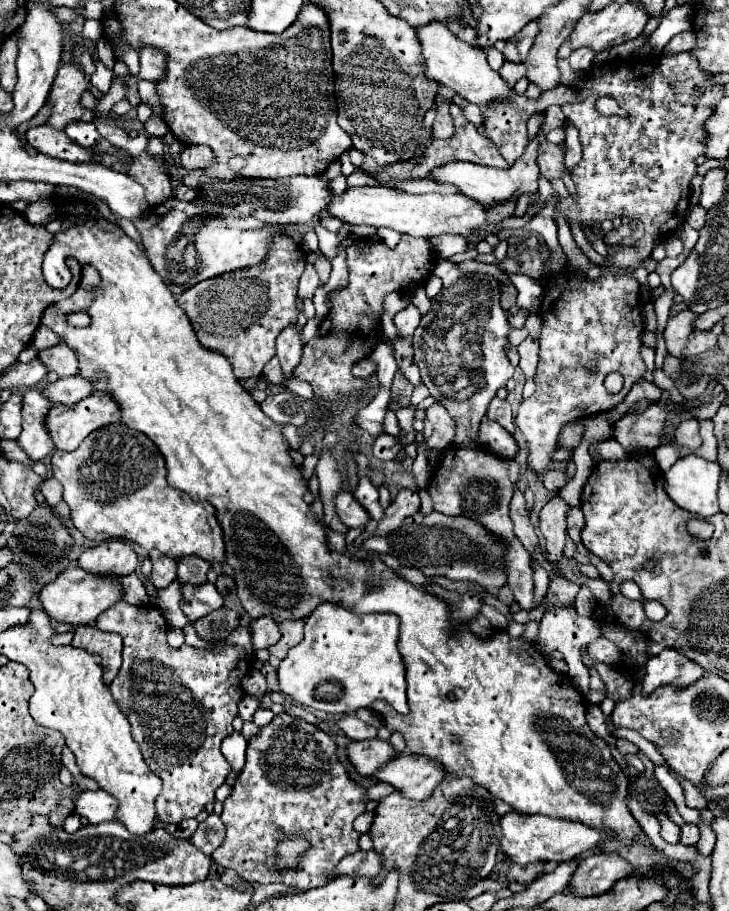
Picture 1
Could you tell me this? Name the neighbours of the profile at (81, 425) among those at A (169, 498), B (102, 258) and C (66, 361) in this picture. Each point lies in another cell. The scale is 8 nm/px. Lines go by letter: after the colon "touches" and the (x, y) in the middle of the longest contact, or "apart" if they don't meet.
A: touches (86, 437)
B: touches (114, 400)
C: apart

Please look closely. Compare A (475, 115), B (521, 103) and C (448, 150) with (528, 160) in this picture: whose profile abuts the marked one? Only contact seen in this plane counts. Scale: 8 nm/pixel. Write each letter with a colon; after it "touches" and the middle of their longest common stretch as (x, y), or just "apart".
A: apart
B: touches (522, 154)
C: touches (469, 162)

